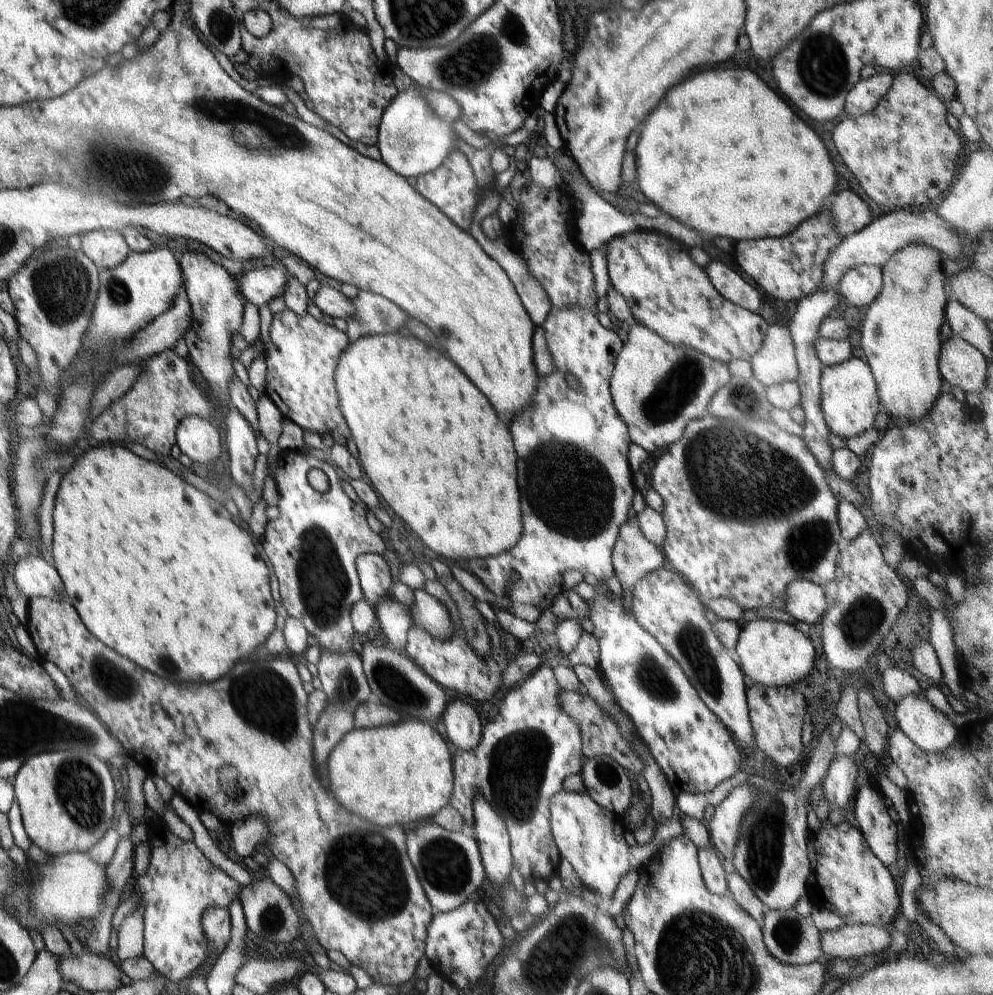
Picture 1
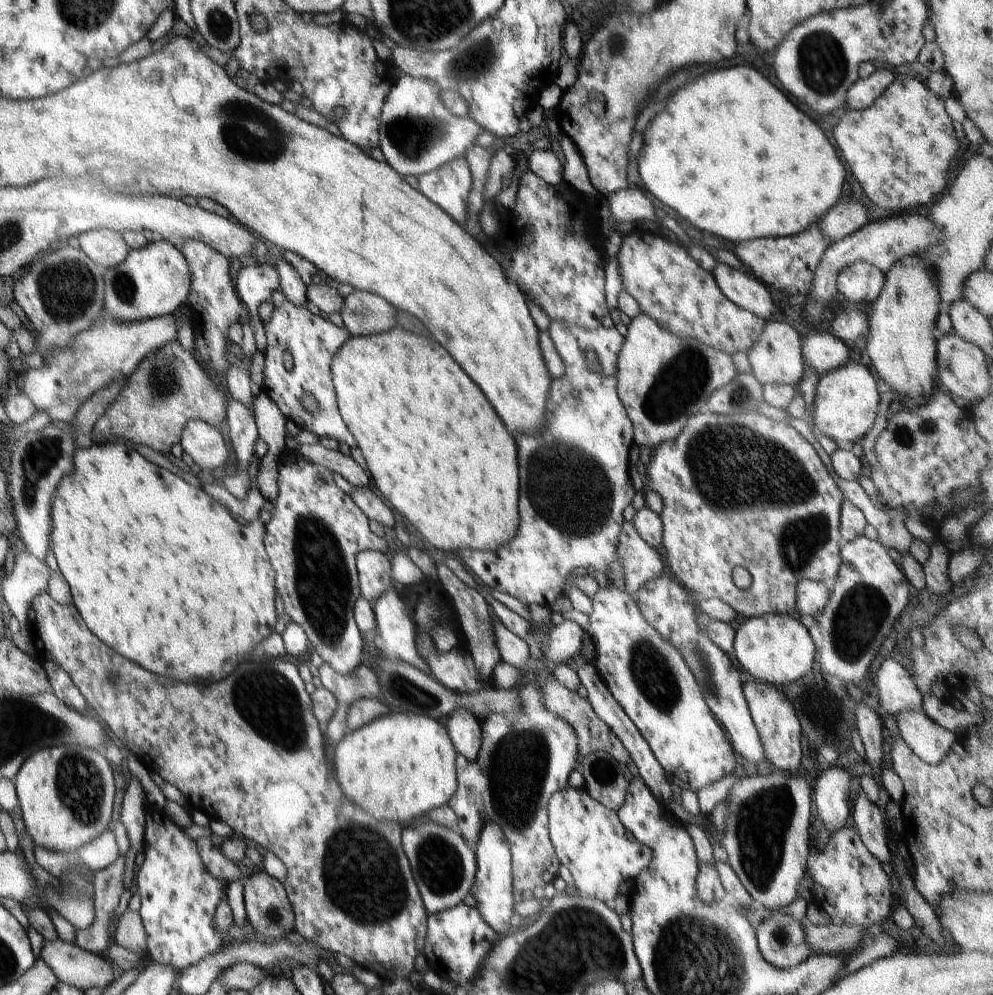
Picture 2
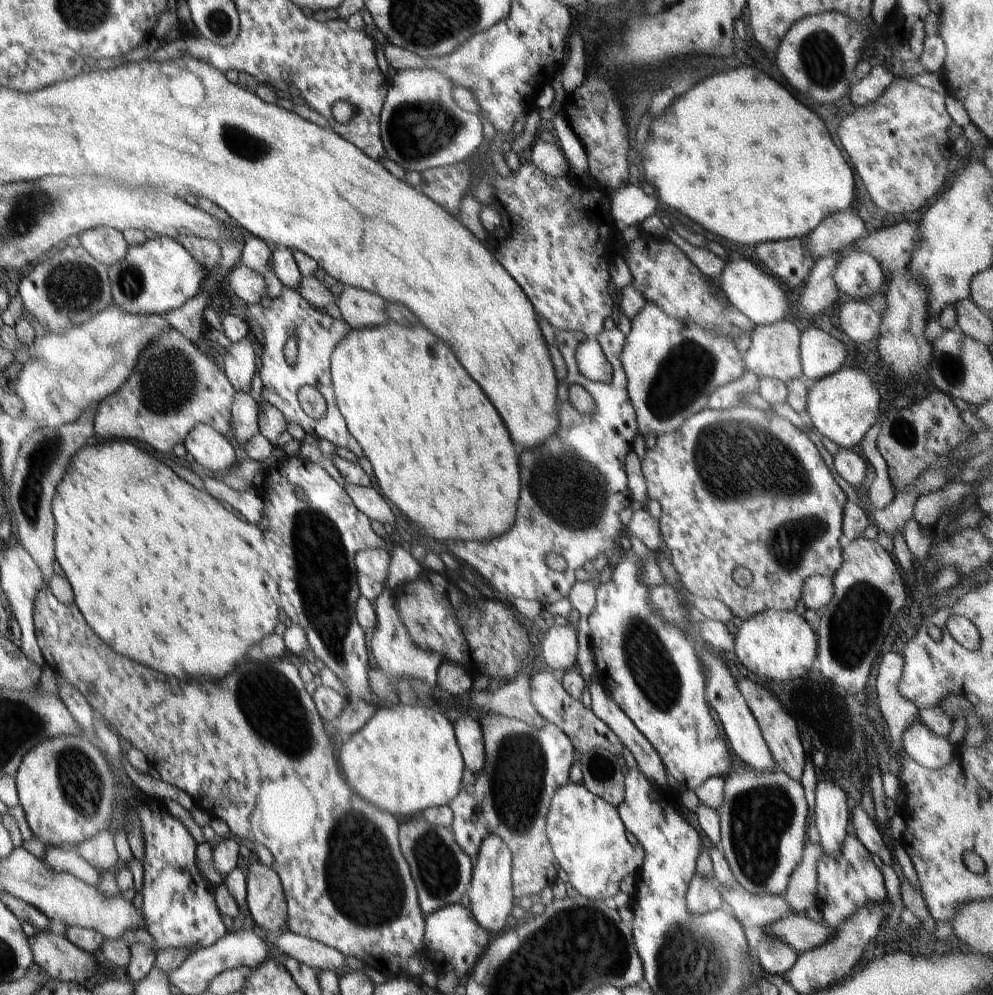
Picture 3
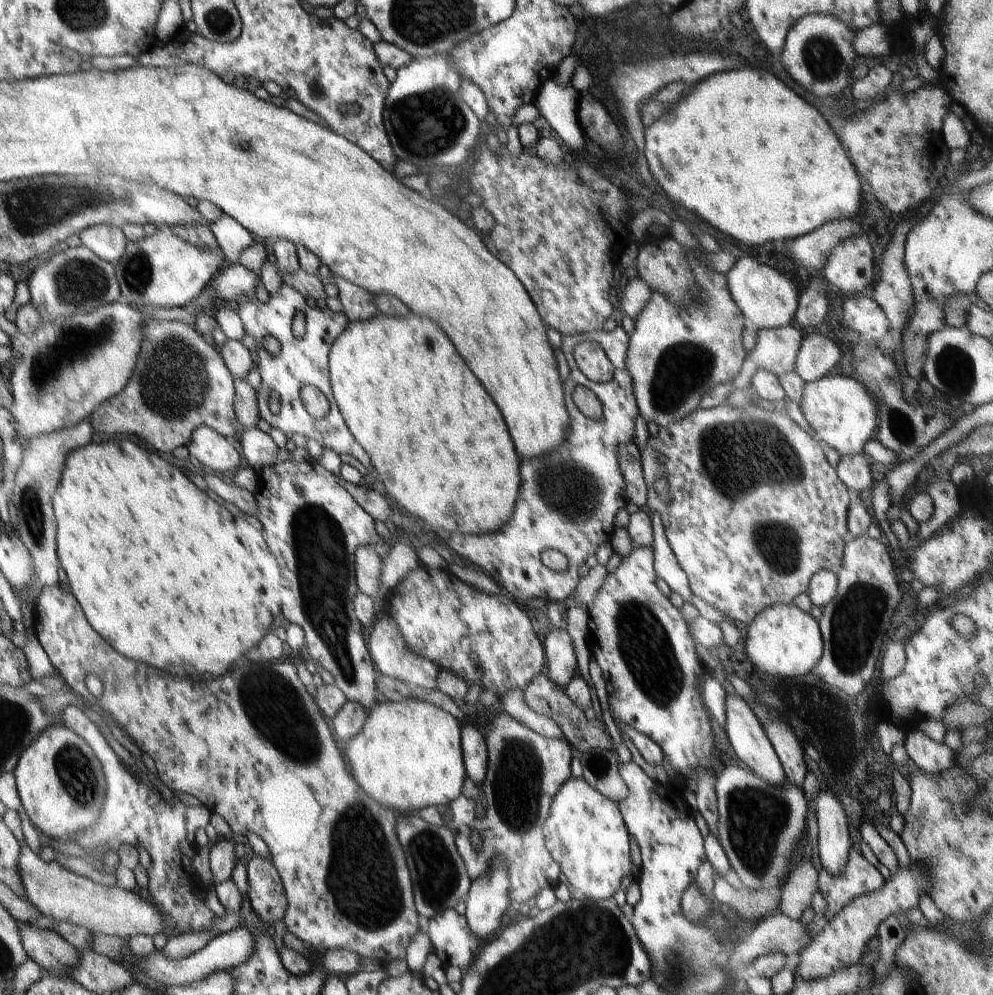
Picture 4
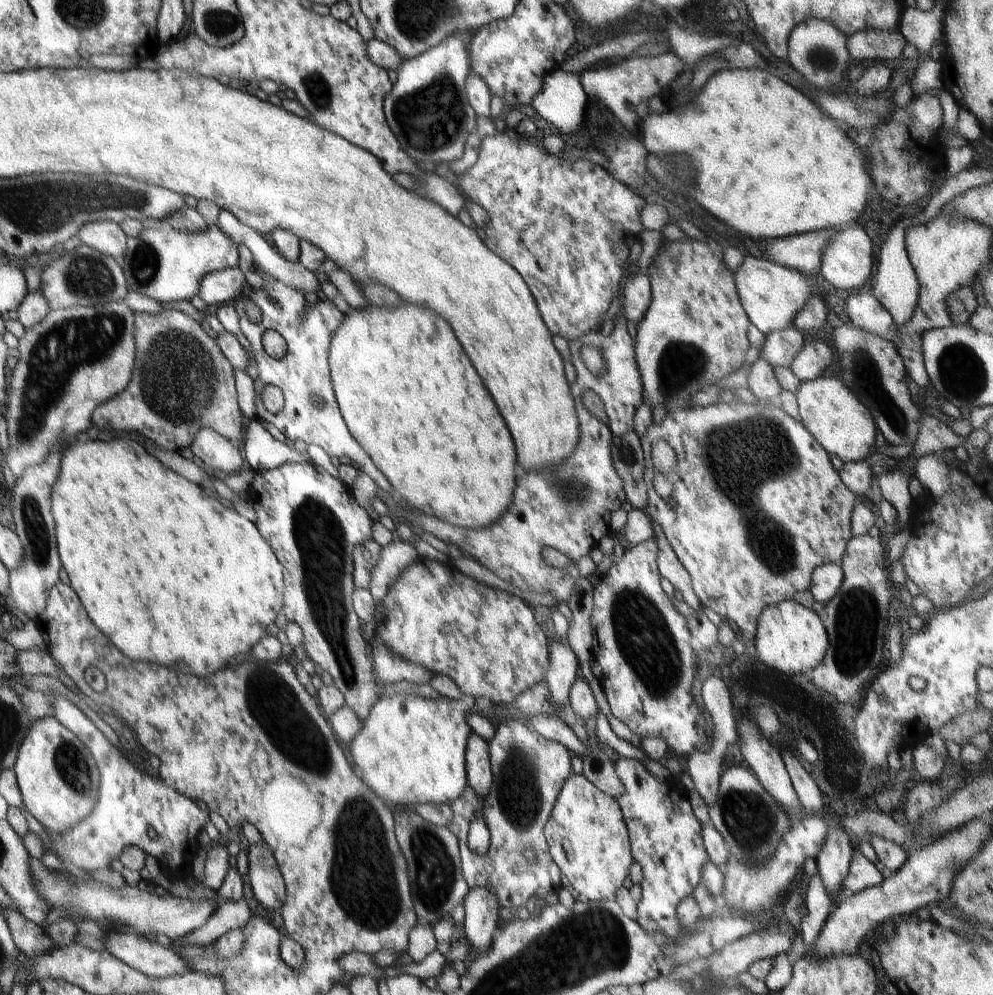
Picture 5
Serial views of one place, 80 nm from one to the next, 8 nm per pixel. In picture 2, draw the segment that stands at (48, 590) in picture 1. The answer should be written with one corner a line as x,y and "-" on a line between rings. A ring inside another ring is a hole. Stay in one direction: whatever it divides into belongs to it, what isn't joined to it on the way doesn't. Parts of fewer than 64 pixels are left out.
25,551
15,558
12,572
2,581
4,600
13,616
18,619
22,638
36,657
34,641
31,640
28,630
29,606
36,595
48,593
48,580
53,574
45,562

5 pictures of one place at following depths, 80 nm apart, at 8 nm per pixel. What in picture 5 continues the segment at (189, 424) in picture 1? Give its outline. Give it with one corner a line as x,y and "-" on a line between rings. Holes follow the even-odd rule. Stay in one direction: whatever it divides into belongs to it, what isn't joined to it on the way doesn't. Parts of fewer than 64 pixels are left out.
201,428
189,447
192,454
214,470
222,470
226,474
243,471
244,458
240,451
227,438
211,428

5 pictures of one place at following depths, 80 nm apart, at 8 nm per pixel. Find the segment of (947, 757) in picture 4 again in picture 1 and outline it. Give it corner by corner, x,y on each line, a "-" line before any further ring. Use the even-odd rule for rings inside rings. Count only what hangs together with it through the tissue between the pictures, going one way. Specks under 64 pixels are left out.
922,693
903,698
895,709
898,728
924,752
950,748
958,738
957,726

